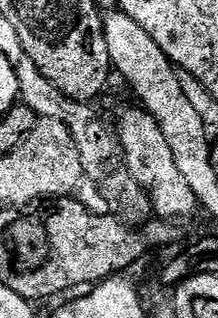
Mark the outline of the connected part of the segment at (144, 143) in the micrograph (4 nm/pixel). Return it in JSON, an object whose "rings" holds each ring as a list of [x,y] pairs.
{"rings":[[[139,105],[132,107],[120,118],[118,125],[120,143],[124,149],[124,159],[138,184],[148,193],[148,199],[152,202],[152,213],[160,220],[181,220],[188,218],[195,210],[198,203],[194,192],[190,190],[190,184],[186,184],[185,177],[178,170],[178,164],[174,162],[174,152],[170,152],[170,144],[166,144],[166,136],[162,136],[162,128],[150,116],[147,110]]]}

